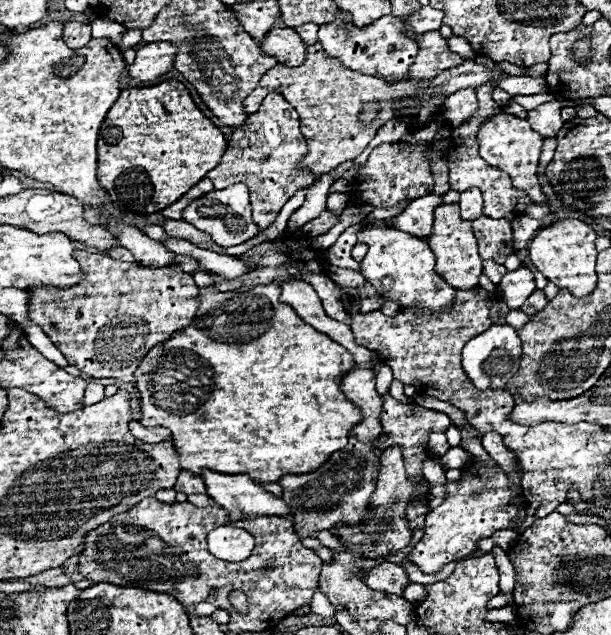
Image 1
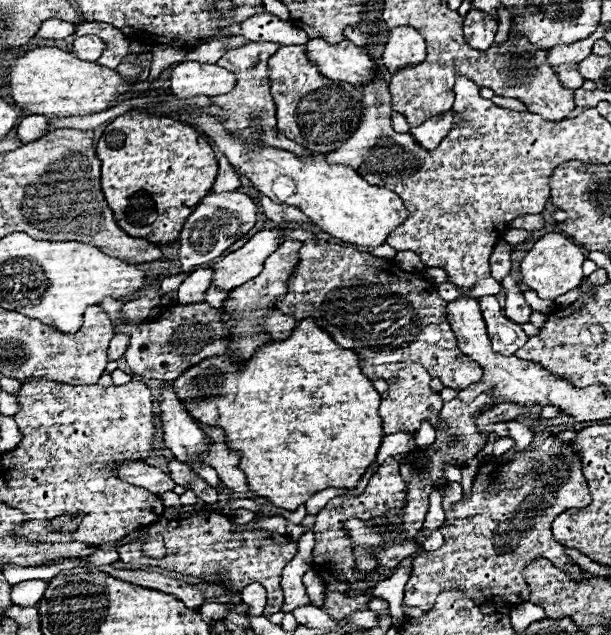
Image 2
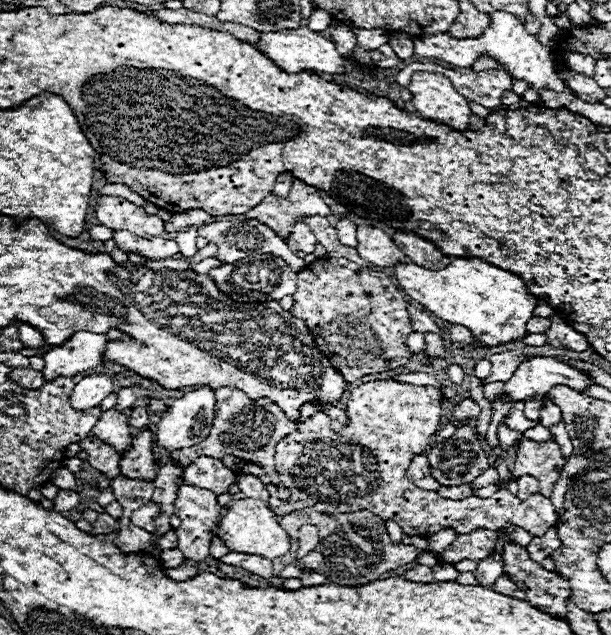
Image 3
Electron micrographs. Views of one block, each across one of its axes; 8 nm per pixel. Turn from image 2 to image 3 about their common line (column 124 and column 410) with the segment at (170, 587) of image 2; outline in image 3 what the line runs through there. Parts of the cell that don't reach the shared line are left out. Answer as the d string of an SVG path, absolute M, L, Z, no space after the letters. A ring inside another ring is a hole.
M422 564L414 566L412 570L408 570L408 572L404 574L404 578L410 580L410 582L424 582L424 584L428 584L428 582L434 580L434 578L432 578L432 568L430 568L430 566L422 566Z

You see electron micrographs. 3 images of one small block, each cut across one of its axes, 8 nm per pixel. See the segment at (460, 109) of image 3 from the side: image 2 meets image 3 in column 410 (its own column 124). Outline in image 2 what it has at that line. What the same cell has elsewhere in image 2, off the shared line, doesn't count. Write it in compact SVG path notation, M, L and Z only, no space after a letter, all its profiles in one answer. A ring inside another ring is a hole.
M36 48L14 58L6 70L8 88L16 104L30 114L42 114L48 118L66 116L88 116L112 108L116 96L130 90L134 82L126 82L116 70L100 68L96 62L78 60L72 52L58 48Z

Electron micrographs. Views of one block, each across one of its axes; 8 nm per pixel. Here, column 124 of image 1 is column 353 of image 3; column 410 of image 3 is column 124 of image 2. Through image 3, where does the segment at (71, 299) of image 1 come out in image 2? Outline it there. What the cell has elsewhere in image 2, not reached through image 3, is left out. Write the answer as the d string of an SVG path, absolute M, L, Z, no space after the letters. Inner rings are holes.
M206 302L188 306L174 304L148 324L124 324L124 326L118 324L116 332L130 334L130 346L124 352L124 358L134 374L168 382L176 380L182 372L186 372L186 368L202 362L204 358L222 356L228 346L222 310L212 308Z

